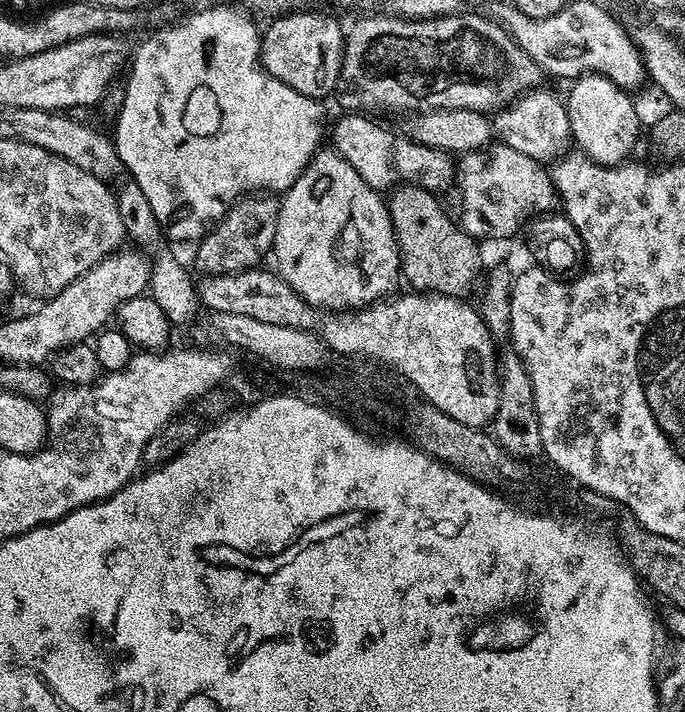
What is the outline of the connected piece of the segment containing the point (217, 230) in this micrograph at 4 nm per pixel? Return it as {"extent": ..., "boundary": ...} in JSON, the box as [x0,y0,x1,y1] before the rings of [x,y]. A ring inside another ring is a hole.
{"extent":[195,194,279,274],"boundary":[[[245,194],[235,204],[230,204],[228,211],[204,233],[202,239],[195,245],[195,247],[197,246],[196,260],[205,268],[203,271],[208,274],[236,273],[244,272],[247,268],[257,267],[263,261],[260,259],[264,255],[267,257],[272,251],[272,239],[278,222],[279,209],[279,199],[272,194]]]}

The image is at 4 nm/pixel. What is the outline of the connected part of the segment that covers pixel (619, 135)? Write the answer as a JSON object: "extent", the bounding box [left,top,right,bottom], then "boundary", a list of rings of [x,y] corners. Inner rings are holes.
{"extent":[565,72,640,165],"boundary":[[[586,72],[579,75],[571,84],[572,88],[565,97],[567,106],[567,117],[570,121],[570,128],[573,141],[582,152],[587,154],[592,160],[602,165],[614,165],[625,161],[628,153],[634,146],[638,132],[640,130],[640,118],[638,112],[625,89],[617,86],[612,79],[606,78],[598,73]]]}

